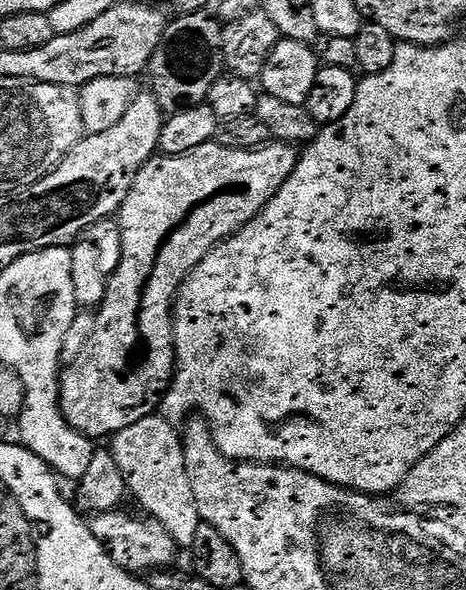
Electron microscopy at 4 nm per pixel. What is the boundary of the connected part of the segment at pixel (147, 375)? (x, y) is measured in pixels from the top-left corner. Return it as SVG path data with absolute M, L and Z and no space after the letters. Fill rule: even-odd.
M213 142L203 144L189 156L157 155L140 168L130 194L118 213L120 265L107 281L107 292L96 312L96 325L84 349L68 369L63 369L64 377L60 380L60 408L66 422L75 431L89 438L111 438L117 432L126 430L126 426L134 426L134 422L153 415L172 383L176 371L176 333L174 324L164 324L164 308L174 308L174 302L168 299L168 292L174 292L172 280L176 280L176 276L172 276L172 264L168 264L168 260L160 260L160 264L156 264L156 248L160 248L164 232L168 232L168 228L172 228L172 224L176 224L176 220L180 220L180 216L184 216L192 204L236 204L236 224L240 224L240 220L250 223L248 216L255 220L265 206L276 199L278 190L296 169L297 159L297 149L290 144L272 142L265 147L249 150L226 148L219 142ZM144 280L156 280L156 288L148 292L148 288L144 288ZM140 308L144 308L148 316L140 316ZM140 320L156 320L156 324L144 324L144 328L140 328Z

